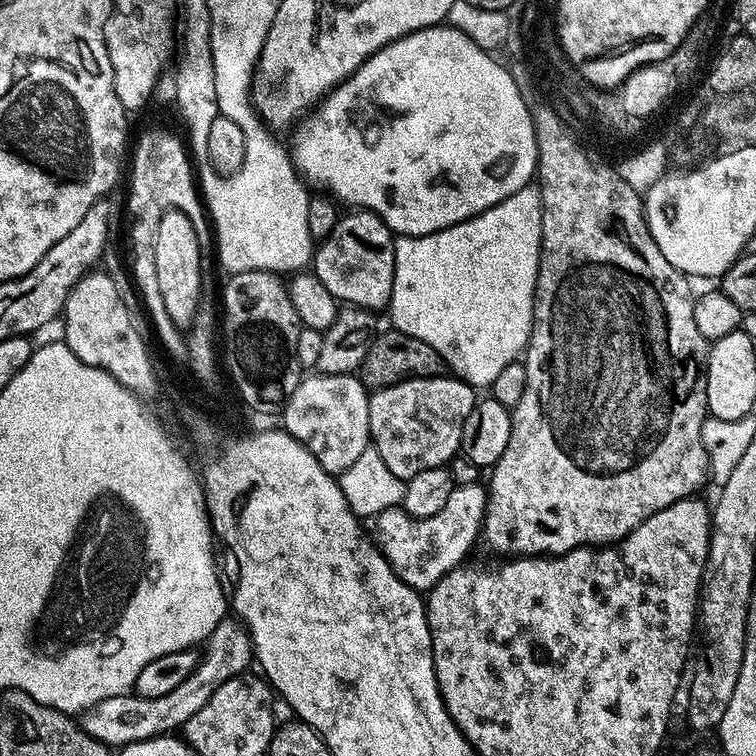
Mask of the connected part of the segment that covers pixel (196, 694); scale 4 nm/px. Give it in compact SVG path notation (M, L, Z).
M225 618L218 626L214 626L214 630L206 641L208 649L203 649L200 663L196 665L190 678L186 678L186 682L174 686L174 690L170 690L170 694L162 698L125 694L111 696L101 704L95 704L82 716L82 726L86 734L98 738L109 746L123 746L139 740L149 740L152 736L167 736L183 729L184 723L194 718L194 714L198 714L198 710L202 710L206 702L210 702L218 686L222 686L227 680L243 677L249 671L248 663L250 665L253 663L252 638L248 635L243 623L231 619Z

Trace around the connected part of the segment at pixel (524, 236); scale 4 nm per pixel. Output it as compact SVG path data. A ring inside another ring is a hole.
M529 186L510 194L510 198L498 202L492 208L487 208L485 212L479 212L478 215L471 216L469 220L458 222L446 230L438 230L434 234L426 234L425 236L401 236L395 241L392 291L396 293L396 296L424 296L424 339L422 339L422 342L432 340L430 346L438 352L445 365L459 379L468 381L469 384L477 389L487 389L498 377L498 374L527 349L528 339L532 333L532 307L536 297L536 279L540 269L543 209L539 187Z

